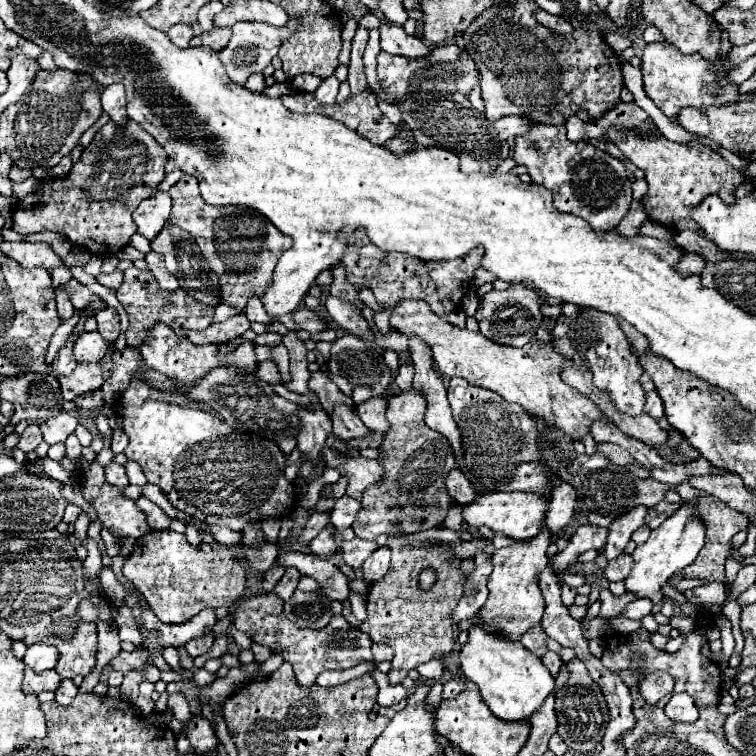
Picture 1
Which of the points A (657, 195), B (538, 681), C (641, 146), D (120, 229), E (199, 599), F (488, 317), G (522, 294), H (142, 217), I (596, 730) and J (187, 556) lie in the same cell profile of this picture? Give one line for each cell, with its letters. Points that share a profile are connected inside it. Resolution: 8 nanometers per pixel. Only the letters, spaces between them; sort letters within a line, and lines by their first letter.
A C
B
D
E J
F G
H
I

